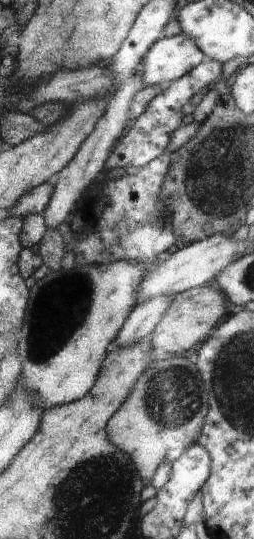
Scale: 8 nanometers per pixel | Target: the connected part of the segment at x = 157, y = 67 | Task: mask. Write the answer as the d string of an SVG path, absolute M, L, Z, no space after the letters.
M184 33L161 39L145 57L144 81L147 86L168 88L206 59L204 51Z

